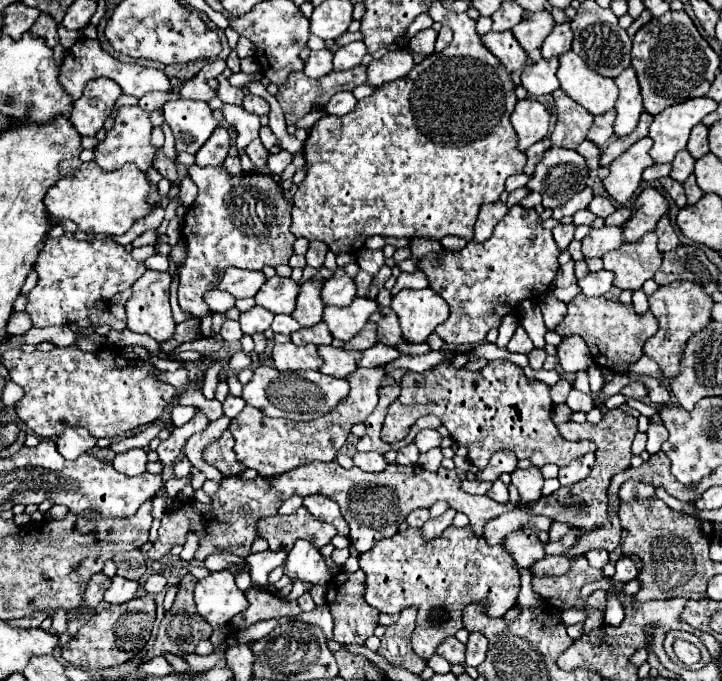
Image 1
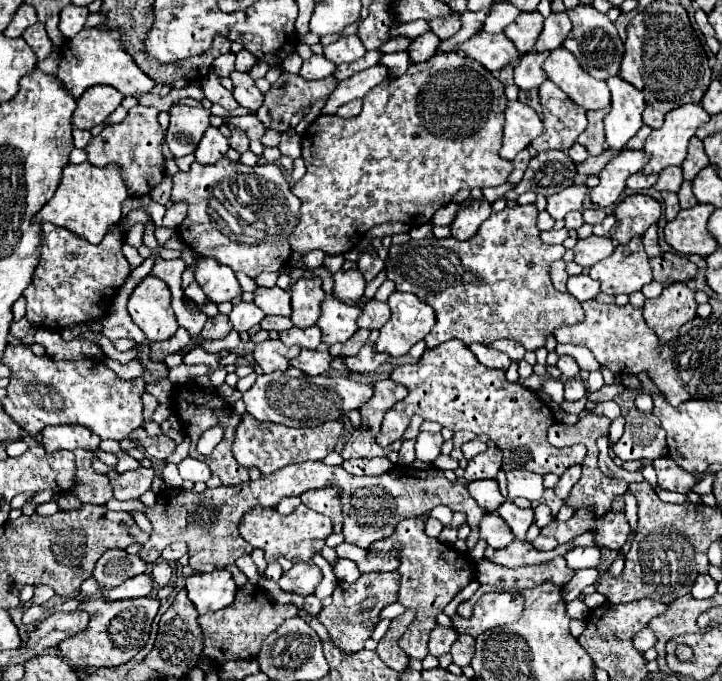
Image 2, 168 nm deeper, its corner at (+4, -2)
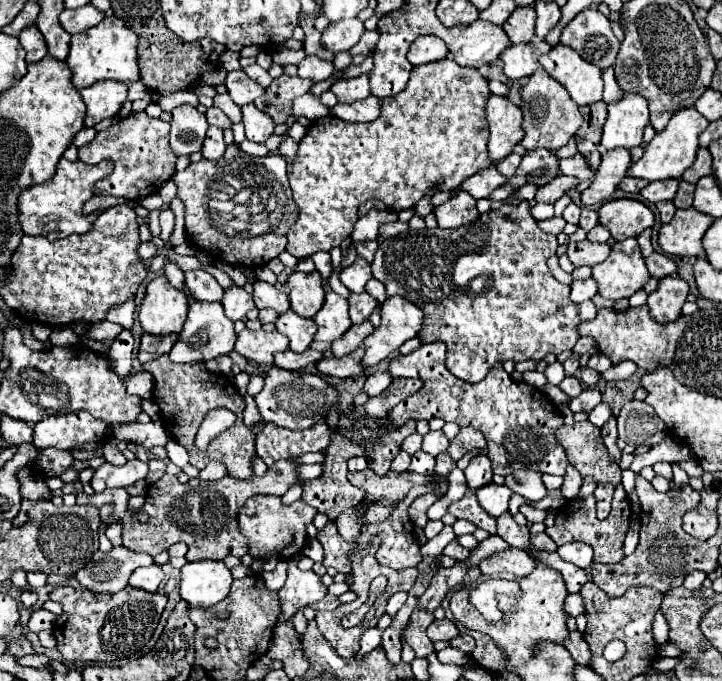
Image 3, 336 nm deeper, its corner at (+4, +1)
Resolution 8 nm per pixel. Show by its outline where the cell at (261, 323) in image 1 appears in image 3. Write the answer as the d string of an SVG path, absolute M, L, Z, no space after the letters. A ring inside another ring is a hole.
M232 285L230 289L226 289L220 303L224 307L224 315L228 315L230 321L244 319L246 313L254 307L252 295L244 287L238 287L238 285Z

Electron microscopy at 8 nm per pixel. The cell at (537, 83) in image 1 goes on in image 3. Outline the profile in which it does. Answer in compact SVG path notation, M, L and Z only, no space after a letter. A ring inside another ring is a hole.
M534 39L530 43L520 43L520 45L510 45L500 53L502 61L502 71L508 79L518 81L522 77L530 77L538 67L538 57L542 53L548 53L552 47L544 43L542 39Z

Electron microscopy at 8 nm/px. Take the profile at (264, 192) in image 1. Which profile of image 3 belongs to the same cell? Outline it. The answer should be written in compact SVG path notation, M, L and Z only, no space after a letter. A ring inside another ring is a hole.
M232 143L232 145L226 147L226 153L218 159L218 163L202 159L198 163L190 165L186 171L174 173L172 181L178 187L178 197L186 205L186 235L188 235L188 241L196 249L206 249L218 259L222 259L226 255L228 263L232 263L236 267L252 267L252 269L260 267L262 263L268 263L270 259L278 257L278 253L284 251L286 233L288 233L288 229L292 227L292 223L296 221L296 215L298 215L296 203L290 197L292 193L290 193L290 185L288 185L288 177L286 177L286 159L284 157L280 157L280 155L250 157L236 143ZM220 195L248 195L246 219L236 217L232 213L234 207L230 209L230 213L226 213L224 209L228 209L228 205L224 207L224 203L214 201L214 197L220 197Z

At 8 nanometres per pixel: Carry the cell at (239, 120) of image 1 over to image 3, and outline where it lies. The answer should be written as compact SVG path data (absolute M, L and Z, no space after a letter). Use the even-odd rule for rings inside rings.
M254 103L242 107L242 123L246 127L246 137L254 143L264 143L274 133L274 121L268 119L264 111L260 111Z

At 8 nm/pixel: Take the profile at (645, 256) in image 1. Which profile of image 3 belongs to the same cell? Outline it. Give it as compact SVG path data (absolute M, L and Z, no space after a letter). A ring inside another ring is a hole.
M636 239L614 243L608 259L592 267L592 277L598 283L598 293L612 301L628 299L642 289L650 275L636 247Z

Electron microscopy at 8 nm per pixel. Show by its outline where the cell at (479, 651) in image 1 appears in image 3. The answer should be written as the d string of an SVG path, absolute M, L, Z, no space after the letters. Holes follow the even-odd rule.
M458 635L458 637L450 639L448 643L450 643L450 647L460 649L460 651L464 651L464 653L472 653L472 651L474 651L474 639L472 639L470 635Z

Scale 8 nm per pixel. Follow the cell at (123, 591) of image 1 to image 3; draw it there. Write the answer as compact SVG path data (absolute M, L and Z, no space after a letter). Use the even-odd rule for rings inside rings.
M150 565L150 567L140 567L140 569L136 569L136 571L132 573L132 577L130 577L130 585L154 593L154 591L158 591L162 579L164 579L162 567L160 567L160 565Z

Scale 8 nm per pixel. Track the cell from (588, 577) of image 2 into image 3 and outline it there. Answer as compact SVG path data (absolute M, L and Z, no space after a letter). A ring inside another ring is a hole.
M568 595L566 597L566 615L568 617L578 617L580 613L582 613L582 599L580 599L580 595Z

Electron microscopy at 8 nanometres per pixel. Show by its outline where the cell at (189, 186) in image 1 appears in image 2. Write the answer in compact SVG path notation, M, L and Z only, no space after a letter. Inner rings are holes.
M174 202L168 210L166 210L166 216L164 216L164 226L168 228L178 228L180 222L186 218L186 212L188 212L188 204L186 202Z

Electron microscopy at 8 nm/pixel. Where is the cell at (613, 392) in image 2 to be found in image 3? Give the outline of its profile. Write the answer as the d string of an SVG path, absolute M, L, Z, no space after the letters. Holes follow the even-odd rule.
M584 389L578 397L570 399L568 407L570 407L574 413L578 413L578 411L590 413L590 411L600 403L600 401L602 401L602 395L600 395L598 389Z

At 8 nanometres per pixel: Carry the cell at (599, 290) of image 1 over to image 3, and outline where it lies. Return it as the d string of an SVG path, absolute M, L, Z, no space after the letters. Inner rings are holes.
M584 279L584 281L574 281L572 285L572 291L570 291L570 299L574 303L582 303L582 301L588 301L596 295L596 281L594 279Z

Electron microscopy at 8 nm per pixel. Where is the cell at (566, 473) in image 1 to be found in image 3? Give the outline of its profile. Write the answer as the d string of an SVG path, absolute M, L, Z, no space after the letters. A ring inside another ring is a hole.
M568 467L566 475L564 475L564 483L560 487L562 495L566 499L576 499L578 497L578 491L580 491L580 485L582 485L582 477L580 473L574 469L574 467Z

